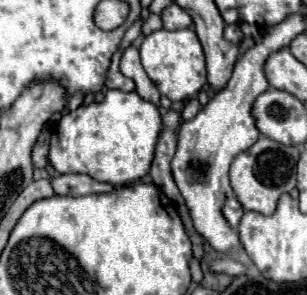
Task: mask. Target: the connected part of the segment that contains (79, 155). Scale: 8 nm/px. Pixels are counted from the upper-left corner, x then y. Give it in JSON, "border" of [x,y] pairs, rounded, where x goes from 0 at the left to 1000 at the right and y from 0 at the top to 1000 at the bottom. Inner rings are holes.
{"border":[[[345,308],[326,349],[261,356],[189,410],[169,444],[156,546],[189,586],[274,586],[378,634],[410,627],[489,580],[521,444],[528,403],[502,349],[469,342],[443,308]]]}

